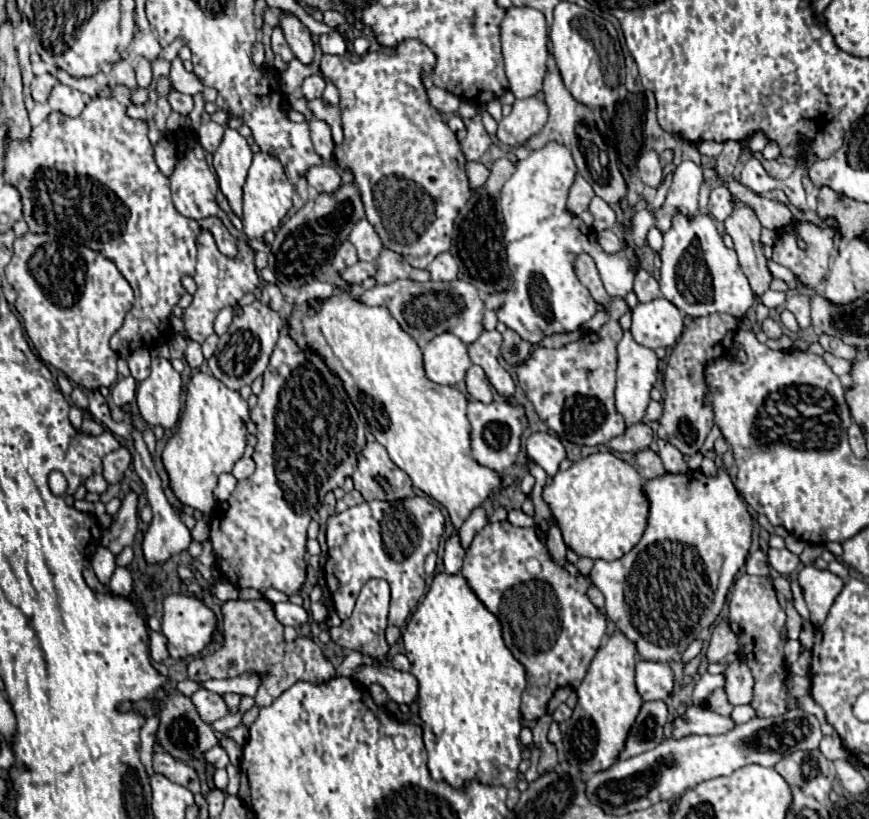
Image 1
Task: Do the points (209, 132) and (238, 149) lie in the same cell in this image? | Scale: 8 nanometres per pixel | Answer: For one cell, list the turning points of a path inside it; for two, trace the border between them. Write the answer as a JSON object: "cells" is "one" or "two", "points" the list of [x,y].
{"cells":"two","points":[[213,154],[218,150],[218,147],[222,142],[225,133],[225,128]]}

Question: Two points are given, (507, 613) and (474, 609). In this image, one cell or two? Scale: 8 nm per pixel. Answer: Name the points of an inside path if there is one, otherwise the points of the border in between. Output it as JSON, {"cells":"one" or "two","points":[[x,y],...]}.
{"cells":"two","points":[[461,572],[468,580],[472,591],[478,596],[478,599],[498,617],[502,624],[506,647],[524,665]]}

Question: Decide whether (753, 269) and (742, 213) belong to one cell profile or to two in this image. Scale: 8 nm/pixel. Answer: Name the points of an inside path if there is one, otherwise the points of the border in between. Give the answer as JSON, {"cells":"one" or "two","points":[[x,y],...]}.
{"cells":"one","points":[[751,261]]}

